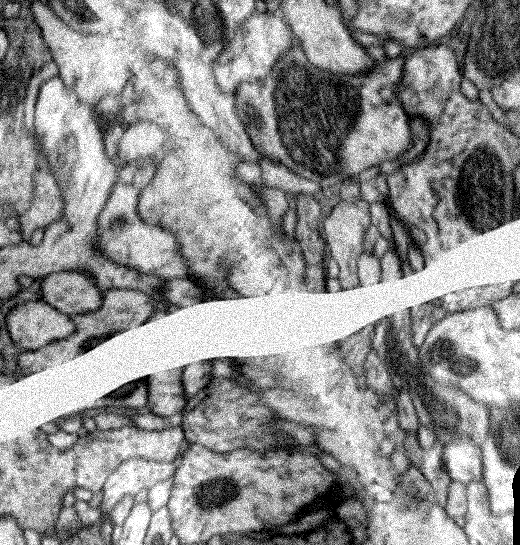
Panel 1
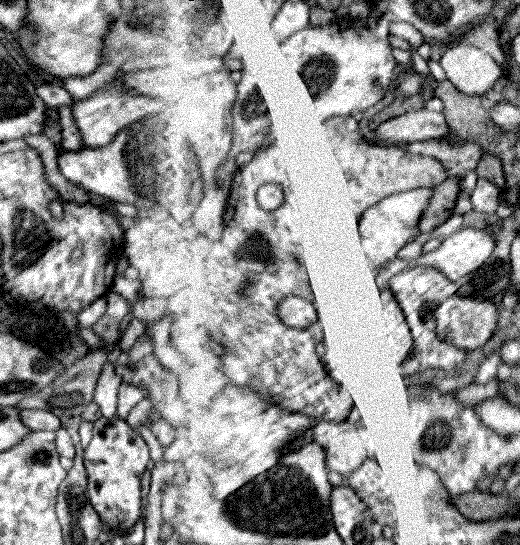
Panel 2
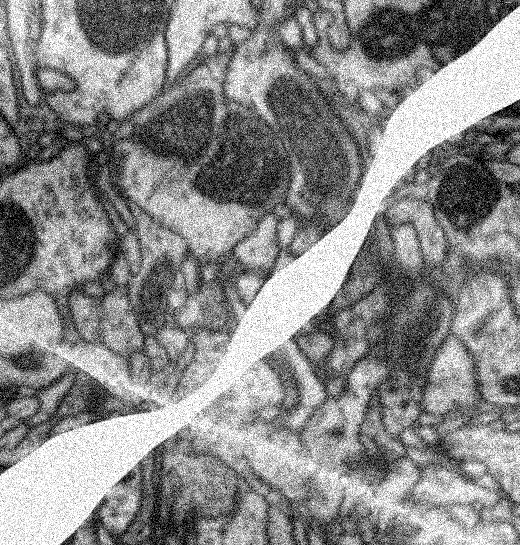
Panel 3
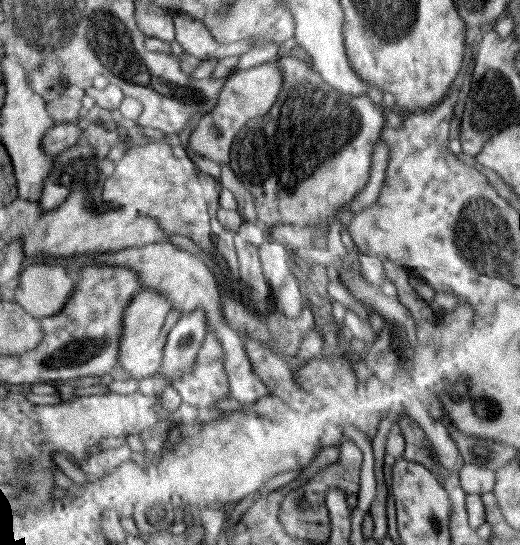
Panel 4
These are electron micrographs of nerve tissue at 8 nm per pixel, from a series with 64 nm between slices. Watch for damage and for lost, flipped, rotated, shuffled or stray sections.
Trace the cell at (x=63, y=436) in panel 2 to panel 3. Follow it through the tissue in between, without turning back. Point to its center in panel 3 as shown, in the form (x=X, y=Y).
(x=8, y=440)

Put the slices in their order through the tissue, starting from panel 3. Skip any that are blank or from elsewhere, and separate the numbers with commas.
3, 4, 1, 2

